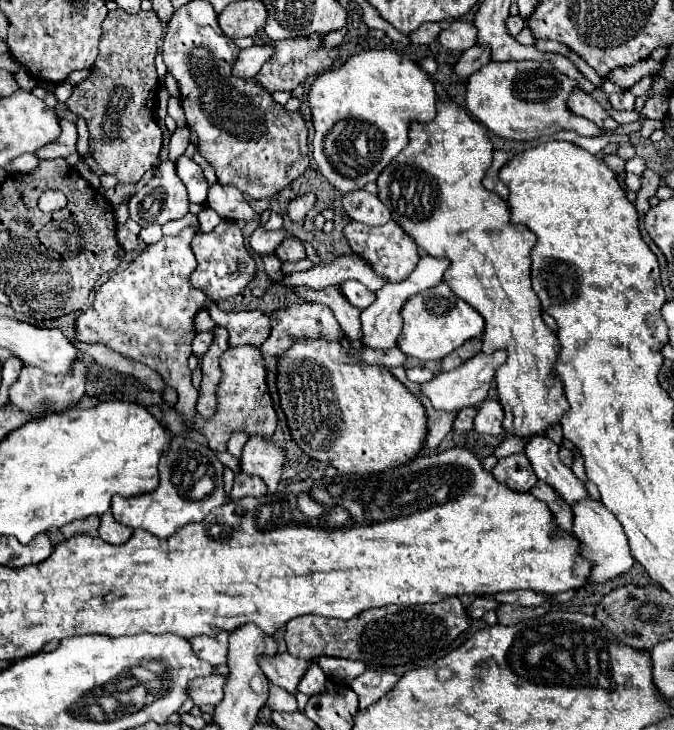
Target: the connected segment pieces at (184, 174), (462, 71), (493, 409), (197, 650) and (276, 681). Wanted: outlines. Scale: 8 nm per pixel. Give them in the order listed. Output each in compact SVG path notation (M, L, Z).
M182 156L176 160L176 170L188 190L188 202L204 204L206 202L206 178L202 174L202 168L192 158Z
M472 46L470 50L466 50L460 60L456 62L454 66L454 72L464 80L468 82L468 76L474 74L476 70L480 70L484 64L490 62L490 52L484 50L482 46Z
M484 400L478 408L478 414L474 418L474 430L478 434L490 434L498 436L502 434L502 420L504 420L504 410L498 400Z
M218 630L216 636L194 636L188 640L194 654L200 660L206 660L212 666L226 664L226 650L228 650L228 632Z
M282 652L274 656L260 656L258 664L274 686L280 686L290 694L296 694L296 686L302 674L306 672L306 666L310 664L310 660L300 660L288 652Z

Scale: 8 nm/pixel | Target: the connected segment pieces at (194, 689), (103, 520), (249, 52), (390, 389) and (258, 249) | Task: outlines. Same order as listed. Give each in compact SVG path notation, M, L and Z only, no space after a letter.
M210 674L210 676L202 676L202 678L194 678L190 680L188 684L188 696L192 698L194 706L204 706L204 704L210 704L210 706L216 706L224 692L224 676L220 674Z
M108 510L106 514L100 516L100 528L98 528L98 532L100 532L100 538L106 540L106 542L110 542L110 544L124 544L132 536L134 530L130 530L126 526L122 526L120 522L116 522L114 516L112 516L112 512Z
M250 46L246 50L242 50L234 62L232 74L236 78L254 78L254 74L258 74L258 70L262 68L262 64L270 58L270 46Z
M298 338L284 354L276 356L276 388L278 388L278 398L280 398L280 408L286 416L290 434L294 442L298 444L300 450L304 450L310 458L334 466L338 472L356 472L356 474L366 474L366 472L382 472L390 470L402 462L408 462L410 458L416 458L422 452L422 440L426 436L426 410L420 404L420 400L408 392L408 388L394 378L394 374L388 368L382 366L370 366L360 358L354 358L346 352L342 352L340 342L332 342L326 338Z
M258 228L252 232L248 248L252 254L256 256L268 256L274 254L276 246L282 242L282 238L288 238L290 234L286 230L276 230L276 232L268 232L264 228Z

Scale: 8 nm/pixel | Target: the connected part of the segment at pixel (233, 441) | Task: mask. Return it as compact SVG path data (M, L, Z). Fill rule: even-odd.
M232 434L232 438L230 438L230 442L228 442L228 452L234 456L234 458L238 458L238 454L242 454L242 446L246 444L246 434Z

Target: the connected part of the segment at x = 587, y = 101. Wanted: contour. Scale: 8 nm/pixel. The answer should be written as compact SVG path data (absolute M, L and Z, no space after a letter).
M574 92L568 100L568 108L578 114L588 118L590 122L594 122L600 130L604 130L604 134L612 134L618 128L618 122L614 122L608 112L586 92Z

